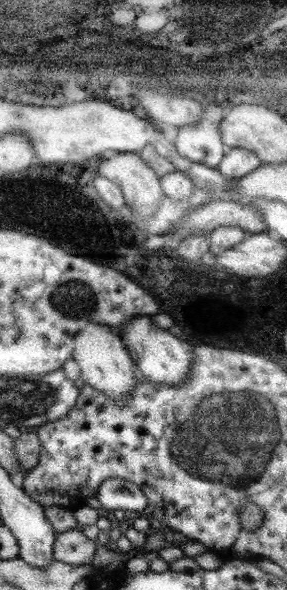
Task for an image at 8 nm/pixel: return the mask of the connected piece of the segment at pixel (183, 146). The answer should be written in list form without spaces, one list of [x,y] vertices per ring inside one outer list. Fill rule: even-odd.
[[[210,104],[204,106],[202,118],[196,124],[180,127],[173,142],[178,155],[191,162],[217,169],[227,150],[221,140],[222,114],[224,114],[222,106]]]

